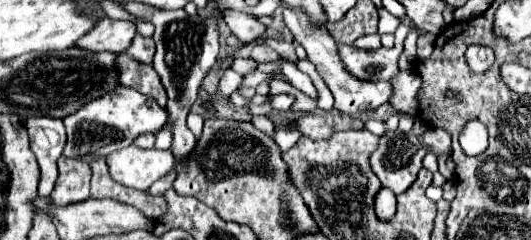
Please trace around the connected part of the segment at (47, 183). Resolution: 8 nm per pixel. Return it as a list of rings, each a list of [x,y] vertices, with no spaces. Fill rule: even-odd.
[[[31,117],[27,119],[27,131],[31,139],[31,151],[37,157],[41,169],[39,195],[51,195],[57,179],[57,159],[65,147],[65,127],[62,119]]]

